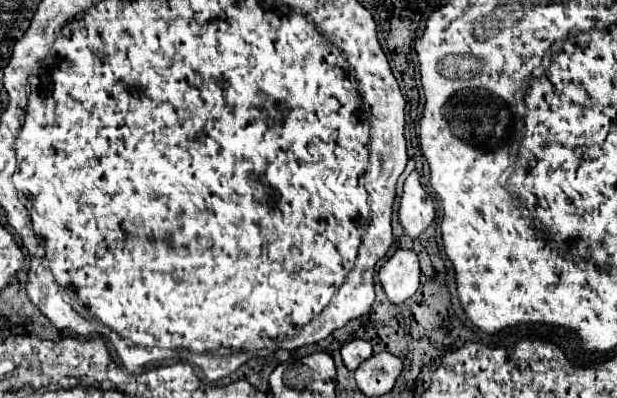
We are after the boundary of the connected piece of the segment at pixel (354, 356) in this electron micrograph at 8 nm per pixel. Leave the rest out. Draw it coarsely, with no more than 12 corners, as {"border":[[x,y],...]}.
{"border":[[351,340],[341,346],[341,358],[355,370],[373,354],[365,340]]}

